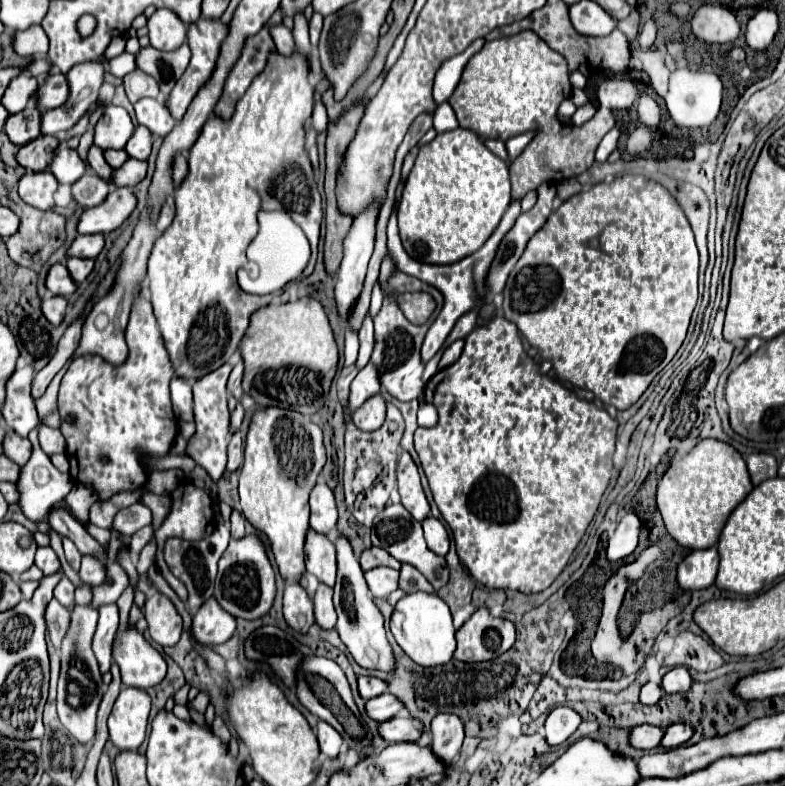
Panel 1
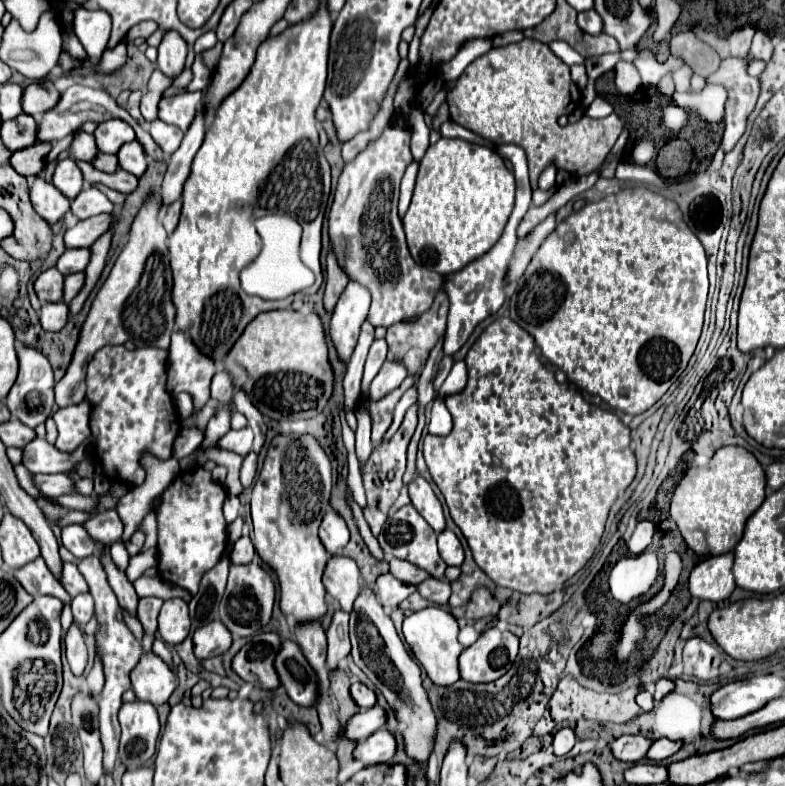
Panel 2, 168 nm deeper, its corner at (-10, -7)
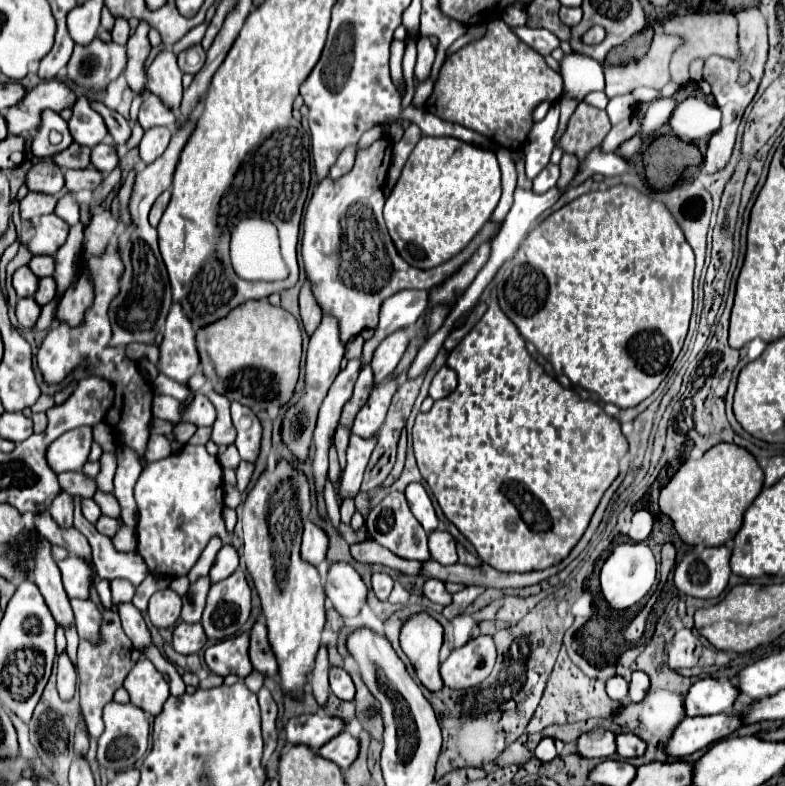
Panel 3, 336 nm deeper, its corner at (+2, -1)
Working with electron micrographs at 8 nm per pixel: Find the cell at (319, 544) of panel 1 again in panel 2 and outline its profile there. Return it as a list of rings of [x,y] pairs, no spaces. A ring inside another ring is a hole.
[[[332,556],[324,570],[324,586],[328,594],[338,600],[344,612],[352,612],[354,600],[358,598],[364,582],[360,568],[348,556]]]

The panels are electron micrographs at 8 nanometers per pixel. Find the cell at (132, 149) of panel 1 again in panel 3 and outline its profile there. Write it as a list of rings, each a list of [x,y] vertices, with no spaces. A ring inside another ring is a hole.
[[[102,142],[96,148],[92,148],[92,166],[98,168],[100,172],[112,172],[118,164],[120,164],[120,158],[114,144]]]

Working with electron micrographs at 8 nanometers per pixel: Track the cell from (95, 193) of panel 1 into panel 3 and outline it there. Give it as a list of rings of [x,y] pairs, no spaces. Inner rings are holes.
[[[64,192],[62,198],[56,204],[54,214],[60,216],[60,218],[64,218],[70,226],[74,226],[74,224],[80,222],[80,202],[76,202],[76,196],[74,194]]]

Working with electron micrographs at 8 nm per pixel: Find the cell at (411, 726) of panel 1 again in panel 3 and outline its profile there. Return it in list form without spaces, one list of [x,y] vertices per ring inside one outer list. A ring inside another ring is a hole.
[[[344,730],[318,750],[322,758],[336,762],[340,768],[352,766],[352,762],[358,758],[358,752],[360,752],[360,740],[354,738],[348,730]]]

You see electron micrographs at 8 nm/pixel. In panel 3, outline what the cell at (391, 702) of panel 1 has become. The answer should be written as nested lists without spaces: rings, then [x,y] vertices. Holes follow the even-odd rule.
[[[302,714],[290,718],[286,724],[286,736],[290,744],[306,744],[312,750],[318,750],[326,742],[330,742],[336,734],[346,728],[346,722],[338,716],[322,716],[322,714]]]

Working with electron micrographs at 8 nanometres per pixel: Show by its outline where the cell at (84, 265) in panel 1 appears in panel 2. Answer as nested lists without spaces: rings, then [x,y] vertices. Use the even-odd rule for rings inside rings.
[[[82,272],[66,276],[64,278],[64,302],[70,302],[80,292],[82,284],[84,284],[84,274]]]

